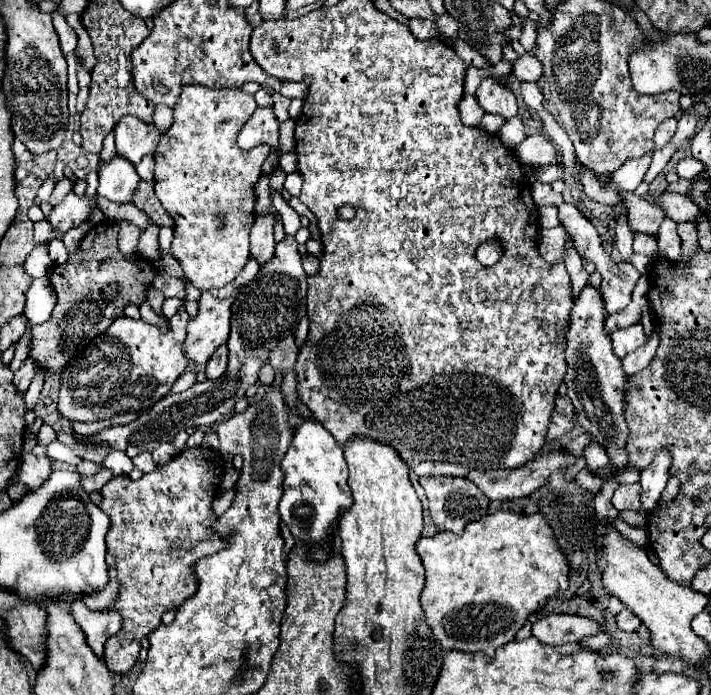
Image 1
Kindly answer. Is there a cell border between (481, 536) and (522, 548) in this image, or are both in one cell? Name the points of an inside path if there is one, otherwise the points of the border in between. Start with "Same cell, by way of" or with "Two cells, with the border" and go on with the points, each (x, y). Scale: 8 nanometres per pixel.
Same cell, by way of (520, 543)

